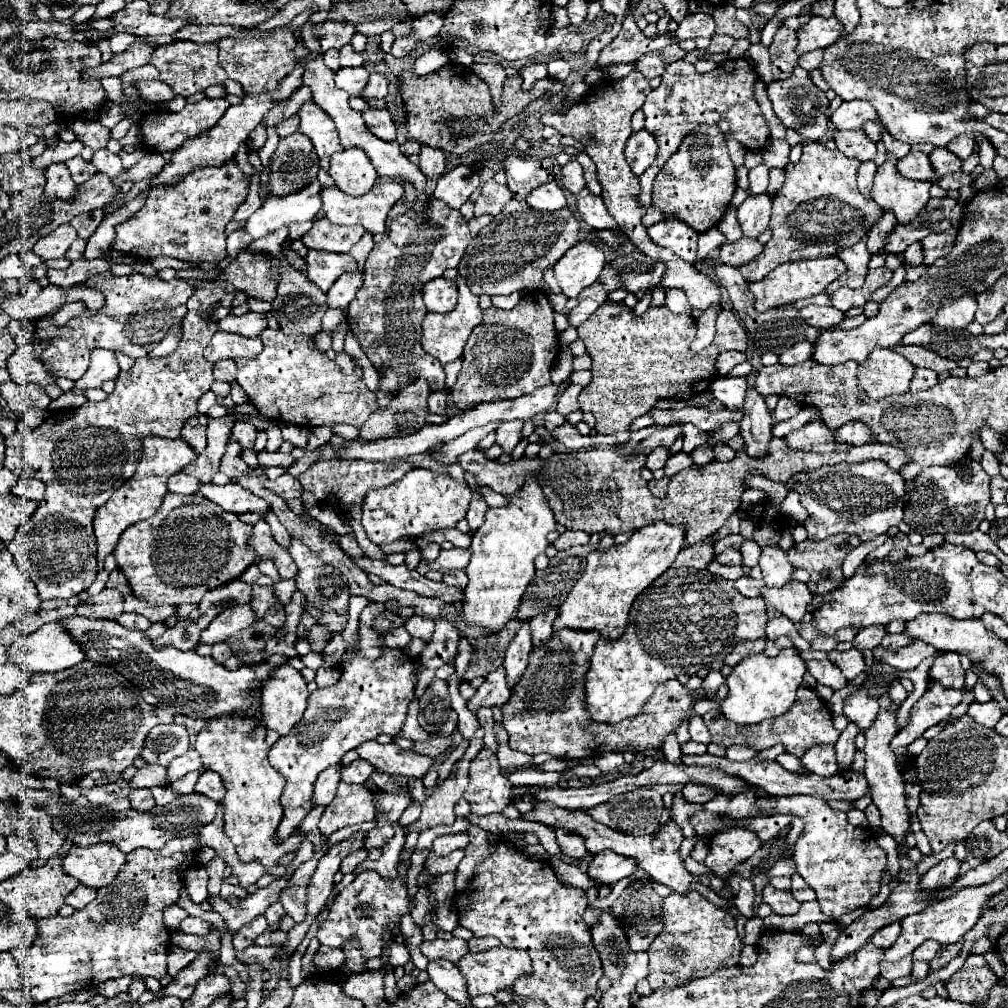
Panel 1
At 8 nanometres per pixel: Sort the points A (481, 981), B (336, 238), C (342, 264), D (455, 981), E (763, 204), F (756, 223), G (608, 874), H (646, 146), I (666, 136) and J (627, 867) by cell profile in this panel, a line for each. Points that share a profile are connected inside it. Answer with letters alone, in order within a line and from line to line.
A
B
C
D
E F
G J
H
I

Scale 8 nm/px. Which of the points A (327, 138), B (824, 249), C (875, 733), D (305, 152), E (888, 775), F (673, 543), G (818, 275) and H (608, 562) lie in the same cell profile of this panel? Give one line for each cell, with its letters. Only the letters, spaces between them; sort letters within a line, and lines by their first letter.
A
B
C E
D
F H
G

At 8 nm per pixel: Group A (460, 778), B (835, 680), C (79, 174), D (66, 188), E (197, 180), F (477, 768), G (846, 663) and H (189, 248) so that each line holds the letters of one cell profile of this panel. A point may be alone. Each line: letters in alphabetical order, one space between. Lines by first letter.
A
B
C
D
E H
F
G

